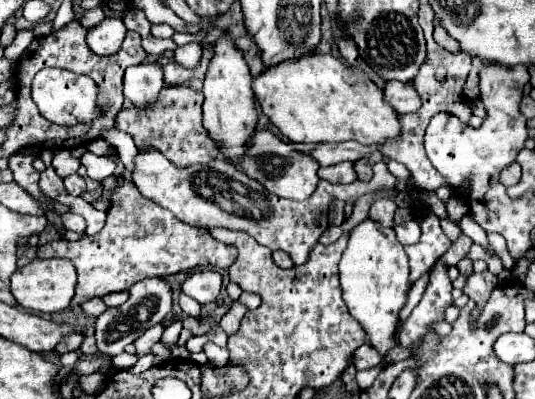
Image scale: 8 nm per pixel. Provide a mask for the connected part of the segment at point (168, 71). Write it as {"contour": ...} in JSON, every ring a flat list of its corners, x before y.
{"contour":[[208,44,204,50,202,50,202,60,196,68,184,68,176,62,168,62,164,64,164,84,168,86,192,86,194,90,202,90,202,82,204,82,204,76,206,76,206,70,208,70,208,64,214,56,214,44]]}

